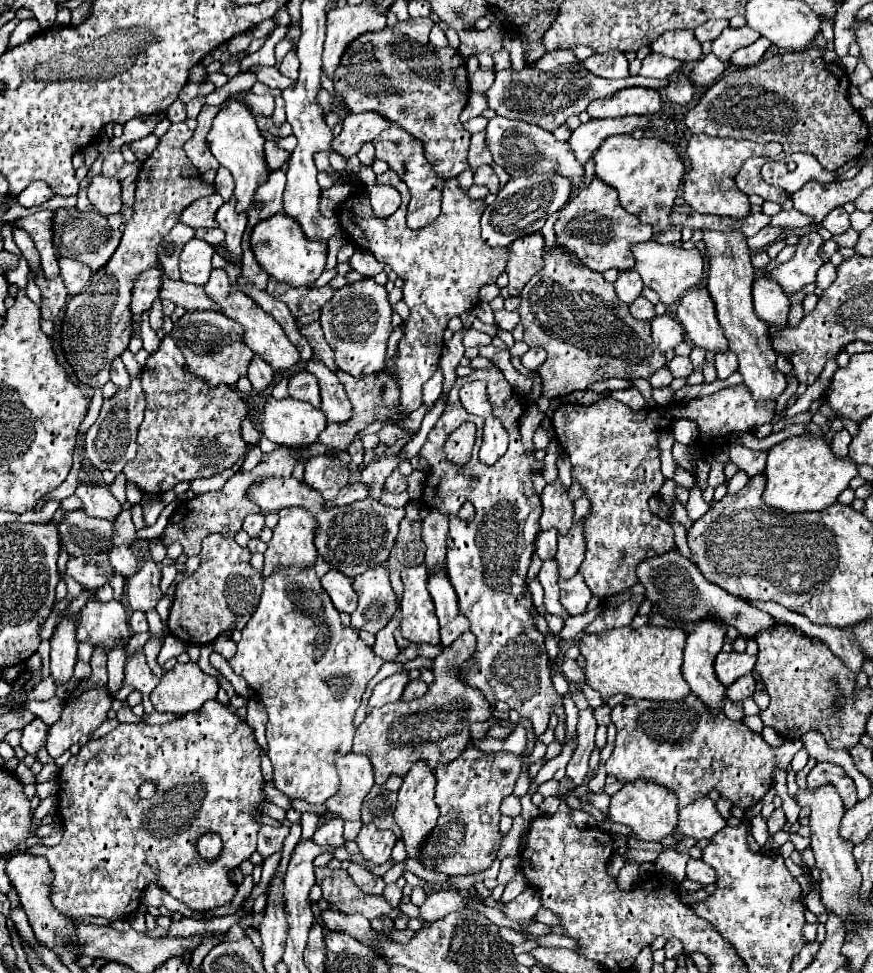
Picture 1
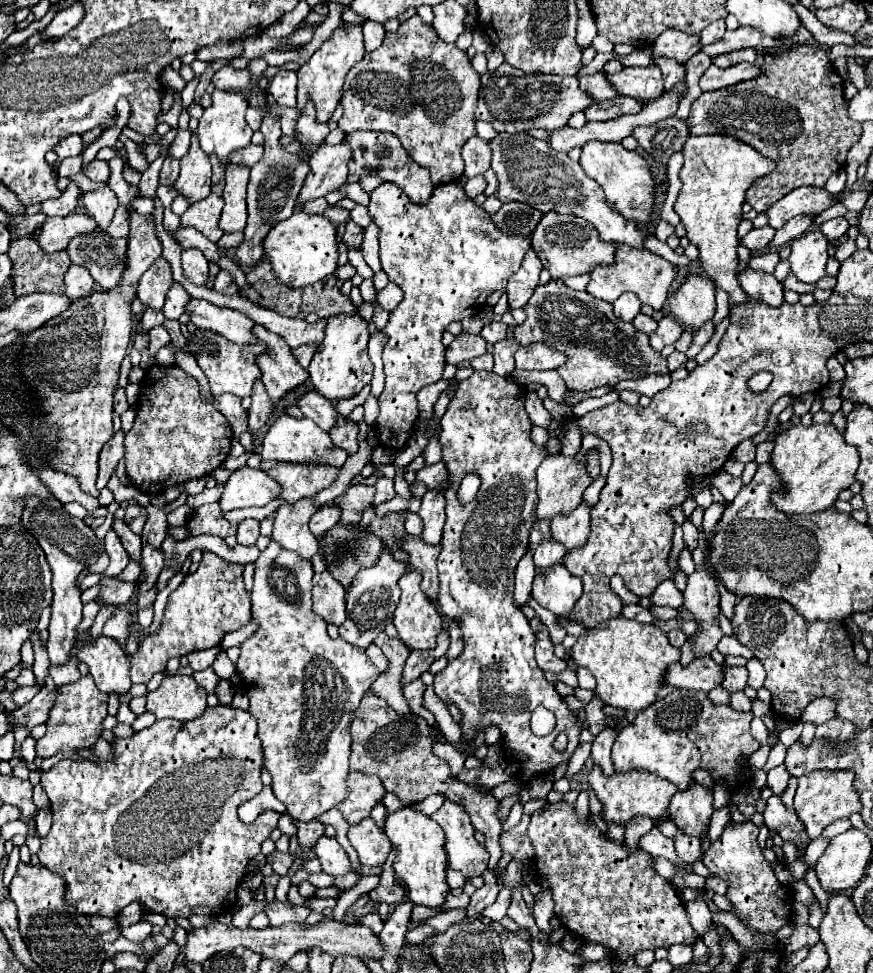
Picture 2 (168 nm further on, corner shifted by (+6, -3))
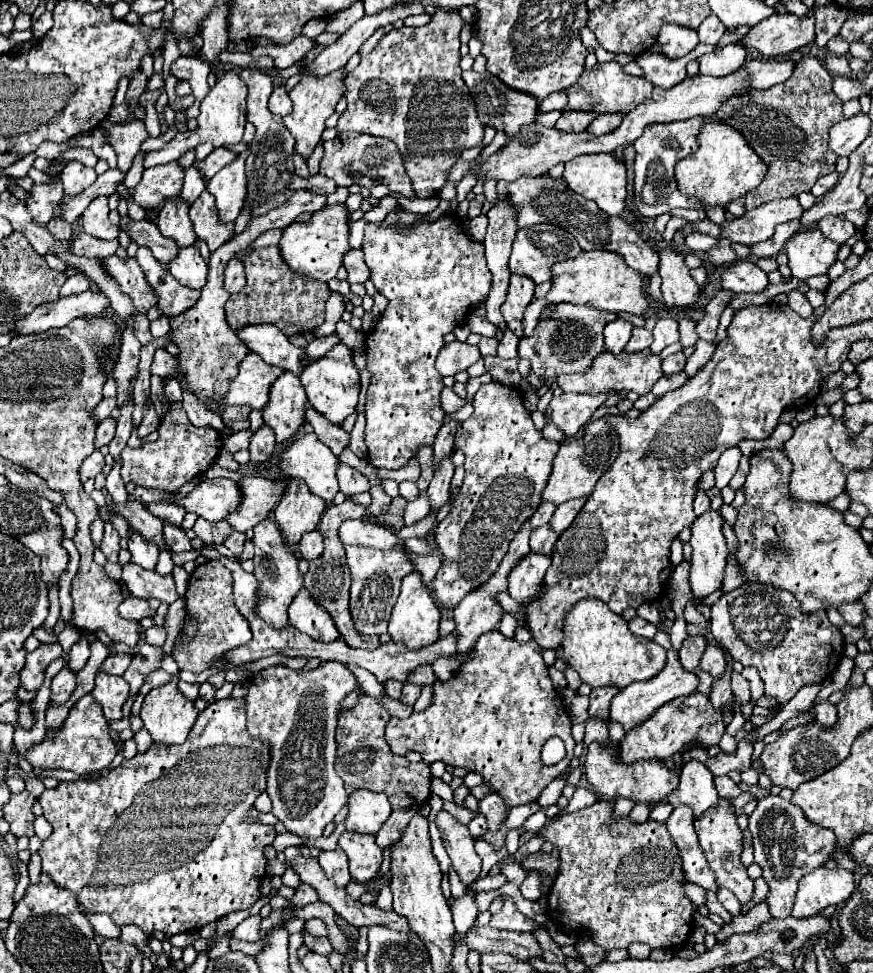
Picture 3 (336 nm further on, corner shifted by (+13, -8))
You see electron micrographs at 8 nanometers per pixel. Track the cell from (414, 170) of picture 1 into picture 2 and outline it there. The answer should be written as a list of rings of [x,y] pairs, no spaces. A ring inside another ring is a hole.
[[[352,132],[346,134],[344,138],[350,148],[352,148],[352,156],[348,160],[348,174],[356,174],[356,176],[380,176],[384,182],[392,182],[396,186],[400,186],[416,204],[424,204],[430,196],[432,196],[432,182],[430,182],[430,174],[426,168],[418,166],[408,152],[402,148],[400,140],[394,134],[384,134],[384,132]]]

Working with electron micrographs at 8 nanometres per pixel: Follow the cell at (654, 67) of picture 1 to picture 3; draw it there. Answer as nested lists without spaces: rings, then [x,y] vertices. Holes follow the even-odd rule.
[[[599,63],[591,71],[583,71],[577,83],[569,87],[569,103],[565,109],[573,111],[595,111],[595,113],[629,113],[633,111],[641,101],[649,99],[649,93],[653,91],[653,85],[645,77],[627,75],[619,63]]]

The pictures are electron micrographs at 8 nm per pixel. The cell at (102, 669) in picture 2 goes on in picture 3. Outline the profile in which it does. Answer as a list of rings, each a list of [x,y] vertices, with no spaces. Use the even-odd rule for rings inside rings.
[[[99,669],[91,695],[103,707],[105,717],[109,721],[117,721],[123,717],[121,707],[129,697],[129,685],[125,685],[123,677],[113,677],[111,673],[105,673],[103,669]]]

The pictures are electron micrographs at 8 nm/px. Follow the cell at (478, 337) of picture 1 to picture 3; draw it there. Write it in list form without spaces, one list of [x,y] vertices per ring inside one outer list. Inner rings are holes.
[[[453,341],[441,347],[435,365],[437,365],[437,371],[445,377],[445,375],[455,375],[459,371],[469,369],[479,359],[481,359],[481,353],[477,353],[477,345]]]

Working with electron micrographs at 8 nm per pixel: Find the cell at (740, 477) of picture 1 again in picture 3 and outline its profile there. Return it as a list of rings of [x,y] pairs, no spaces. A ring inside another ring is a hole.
[[[707,511],[703,515],[699,515],[693,525],[691,525],[691,573],[689,573],[689,585],[693,591],[693,597],[699,601],[707,595],[711,595],[713,591],[717,591],[721,587],[723,581],[723,573],[725,573],[725,563],[727,563],[727,543],[725,537],[721,533],[721,525],[723,525],[723,517],[719,515],[719,511]]]

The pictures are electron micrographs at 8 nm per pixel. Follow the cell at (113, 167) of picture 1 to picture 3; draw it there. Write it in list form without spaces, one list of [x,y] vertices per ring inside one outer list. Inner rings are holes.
[[[71,161],[65,165],[65,169],[61,171],[61,181],[65,187],[67,195],[77,195],[83,189],[87,189],[91,183],[95,183],[97,173],[91,167],[85,167],[79,161]]]

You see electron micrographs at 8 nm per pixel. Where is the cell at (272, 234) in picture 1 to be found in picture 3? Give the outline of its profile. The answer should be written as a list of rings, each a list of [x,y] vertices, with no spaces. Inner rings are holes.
[[[333,205],[333,207],[323,207],[323,211],[313,213],[313,217],[307,223],[293,221],[293,225],[285,227],[279,239],[279,251],[281,251],[283,261],[289,265],[289,269],[295,269],[295,273],[303,277],[321,279],[325,283],[333,279],[341,267],[343,253],[349,249],[347,215],[349,211],[345,205]]]

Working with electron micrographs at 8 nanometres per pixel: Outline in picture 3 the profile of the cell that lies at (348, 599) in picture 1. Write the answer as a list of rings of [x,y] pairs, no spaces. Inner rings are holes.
[[[301,589],[293,599],[289,607],[289,621],[315,641],[335,641],[339,637],[333,619],[325,613],[325,609],[321,609],[321,605],[317,605],[317,601],[313,601],[313,597],[309,597],[307,589]]]

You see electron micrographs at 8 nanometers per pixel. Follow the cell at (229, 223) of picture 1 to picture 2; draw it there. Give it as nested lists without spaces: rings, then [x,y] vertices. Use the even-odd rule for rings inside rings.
[[[234,166],[226,168],[226,186],[224,186],[224,210],[220,218],[220,230],[226,234],[244,230],[246,224],[246,184],[248,184],[248,166]]]

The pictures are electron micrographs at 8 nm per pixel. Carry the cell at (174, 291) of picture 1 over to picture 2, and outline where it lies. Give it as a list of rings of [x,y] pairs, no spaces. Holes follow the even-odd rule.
[[[192,298],[186,304],[186,312],[190,312],[192,324],[200,330],[212,330],[236,344],[260,344],[260,340],[252,334],[254,320],[238,310],[220,308],[206,300]]]

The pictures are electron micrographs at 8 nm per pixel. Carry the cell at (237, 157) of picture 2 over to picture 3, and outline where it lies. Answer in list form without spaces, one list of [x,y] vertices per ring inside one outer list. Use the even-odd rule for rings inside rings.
[[[219,147],[219,149],[213,149],[213,153],[205,161],[195,163],[195,167],[201,171],[203,179],[211,179],[219,169],[223,169],[225,165],[229,165],[231,161],[235,161],[235,157],[237,157],[235,151]]]

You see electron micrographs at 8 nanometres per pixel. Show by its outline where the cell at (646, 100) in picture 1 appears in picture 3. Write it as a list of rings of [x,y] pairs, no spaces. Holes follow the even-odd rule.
[[[603,113],[601,117],[595,117],[591,123],[589,123],[589,133],[593,133],[593,135],[603,135],[603,133],[609,133],[609,131],[613,131],[613,129],[617,129],[619,127],[619,123],[623,121],[623,113]]]

